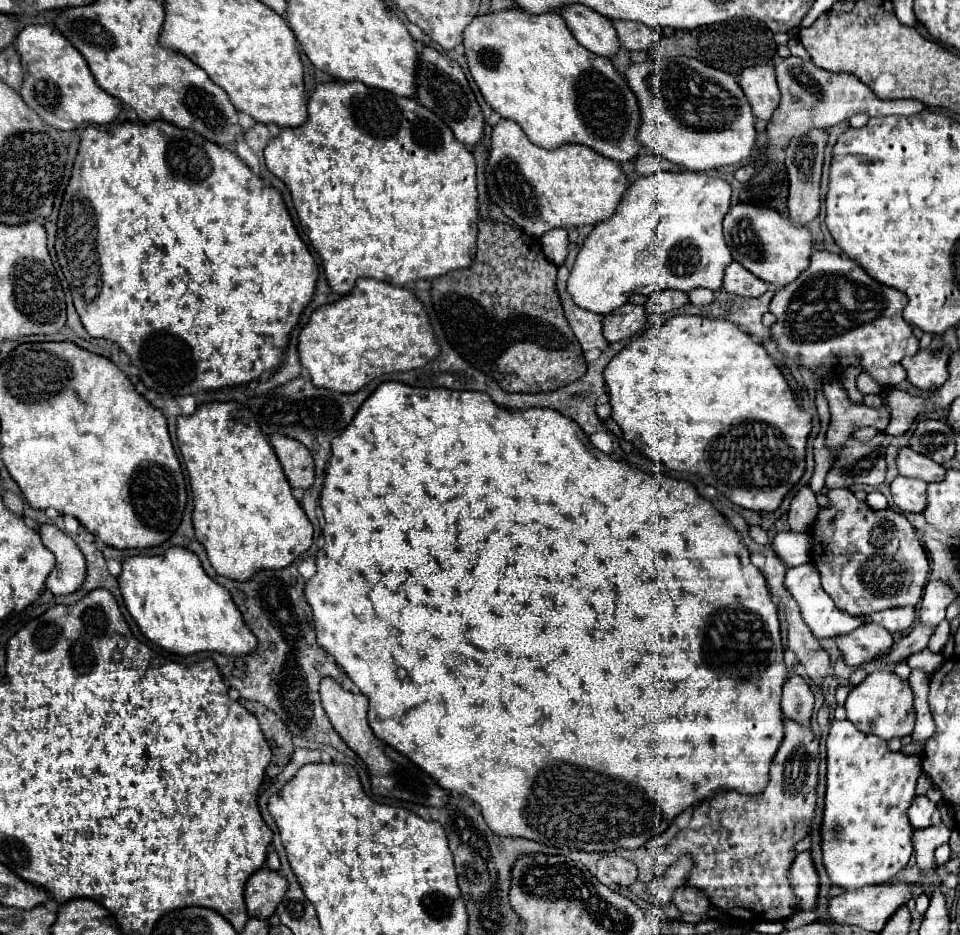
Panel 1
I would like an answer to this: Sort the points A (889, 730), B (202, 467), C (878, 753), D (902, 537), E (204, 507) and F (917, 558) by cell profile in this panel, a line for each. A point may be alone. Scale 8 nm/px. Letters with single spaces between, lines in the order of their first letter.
A
B E
C
D F

